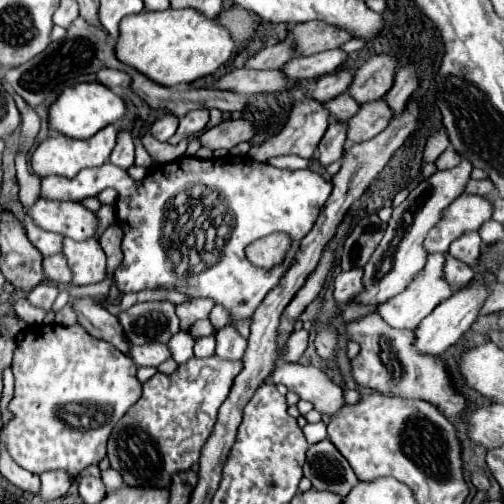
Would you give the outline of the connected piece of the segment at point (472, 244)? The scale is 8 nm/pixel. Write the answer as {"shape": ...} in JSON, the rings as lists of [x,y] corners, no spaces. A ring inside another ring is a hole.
{"shape":[[[468,232],[462,238],[458,238],[456,242],[452,242],[448,254],[458,258],[458,260],[464,260],[464,264],[468,264],[470,268],[476,270],[478,256],[480,256],[480,236],[478,236],[478,232]]]}

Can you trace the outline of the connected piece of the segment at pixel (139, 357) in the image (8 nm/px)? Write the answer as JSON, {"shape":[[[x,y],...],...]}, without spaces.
{"shape":[[[142,344],[142,348],[132,346],[130,352],[136,366],[160,366],[172,358],[168,344]]]}

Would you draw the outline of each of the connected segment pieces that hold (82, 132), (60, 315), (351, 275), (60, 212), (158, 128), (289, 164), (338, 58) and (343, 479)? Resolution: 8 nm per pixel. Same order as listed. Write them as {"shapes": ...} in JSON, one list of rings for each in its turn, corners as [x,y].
{"shapes":[[[[82,82],[64,88],[58,100],[48,108],[48,128],[50,132],[64,134],[68,138],[92,138],[98,130],[120,120],[126,112],[124,100],[100,82]]],[[[66,304],[64,308],[60,308],[56,312],[56,318],[60,324],[74,324],[76,322],[76,310],[72,308],[72,304]]],[[[352,268],[348,272],[340,272],[334,280],[334,300],[336,304],[346,304],[346,300],[354,300],[358,292],[362,292],[362,270]]],[[[36,200],[28,210],[34,222],[52,232],[60,232],[74,240],[88,240],[96,236],[98,216],[80,202],[54,202],[54,200]]],[[[164,114],[150,126],[150,134],[160,142],[168,142],[168,138],[174,136],[176,128],[178,128],[178,118],[174,114]]],[[[280,156],[280,158],[274,158],[270,160],[272,166],[278,166],[278,168],[306,168],[314,162],[312,160],[304,160],[304,158],[298,158],[298,156]]],[[[334,48],[334,50],[318,52],[314,56],[306,56],[306,58],[292,58],[284,66],[284,72],[286,72],[286,76],[290,76],[294,80],[320,78],[322,74],[336,72],[346,62],[346,58],[348,58],[348,54],[342,48]]],[[[328,438],[308,448],[304,476],[316,490],[328,490],[342,498],[352,490],[352,486],[358,484],[358,478],[348,460]]]]}

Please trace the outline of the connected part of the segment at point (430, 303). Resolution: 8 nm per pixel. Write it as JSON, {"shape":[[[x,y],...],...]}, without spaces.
{"shape":[[[434,254],[428,256],[426,266],[422,268],[422,272],[418,272],[416,280],[412,280],[404,292],[400,292],[398,296],[392,296],[392,300],[386,300],[386,304],[378,306],[378,314],[392,326],[392,328],[404,328],[404,330],[416,330],[418,324],[426,318],[426,314],[430,314],[436,304],[442,304],[442,300],[448,300],[452,296],[452,288],[448,286],[448,282],[444,280],[444,260],[446,254]]]}

